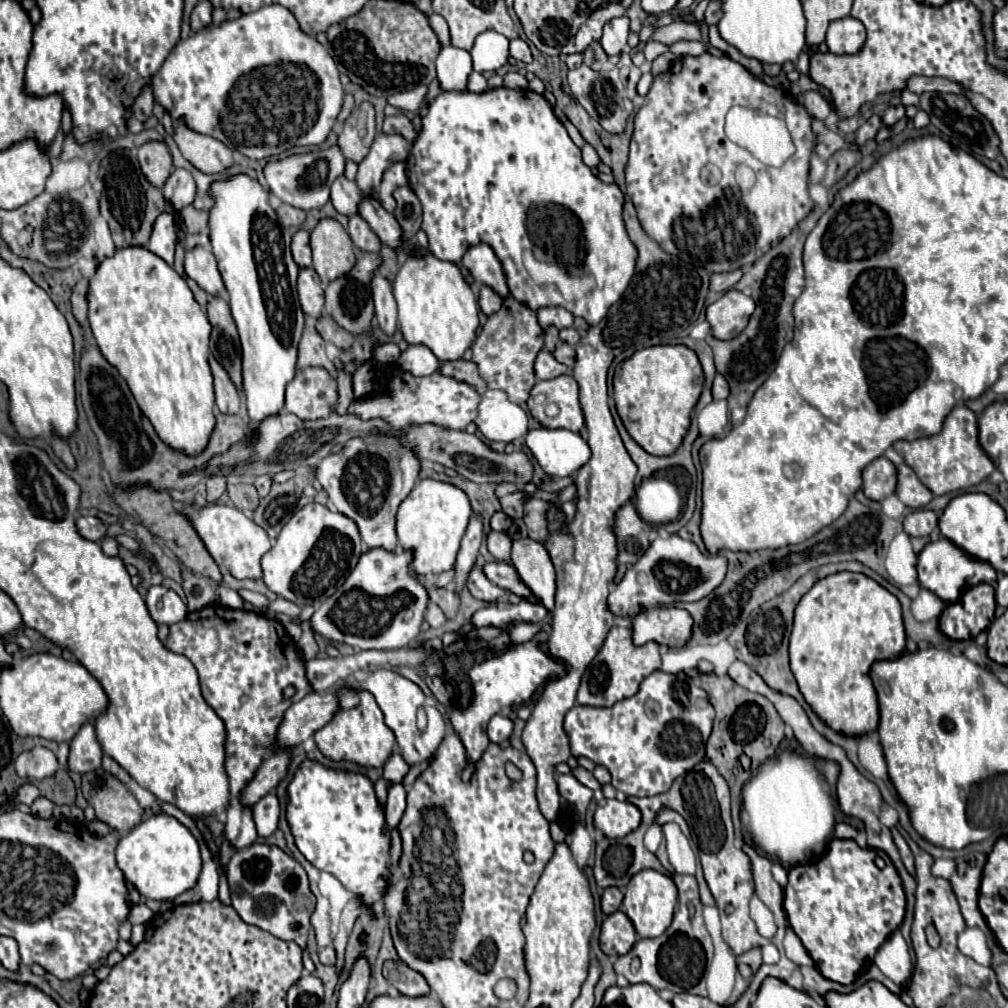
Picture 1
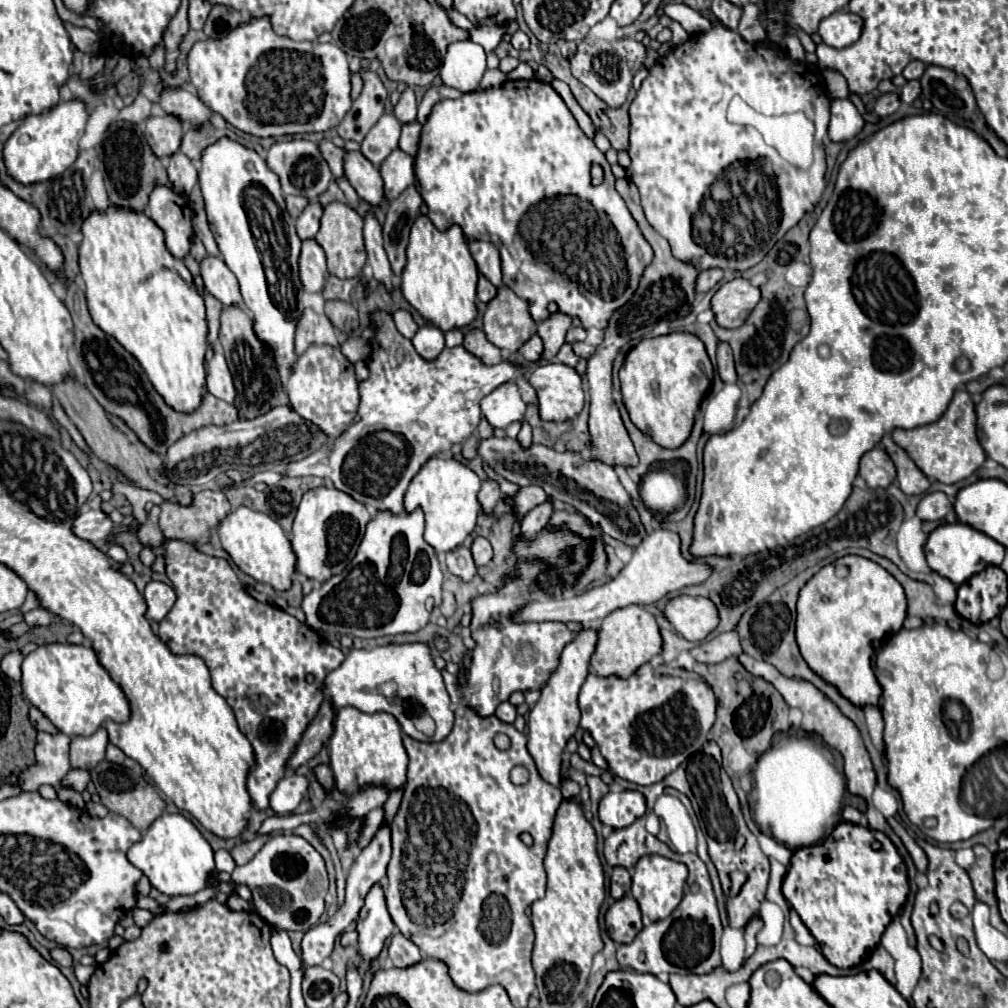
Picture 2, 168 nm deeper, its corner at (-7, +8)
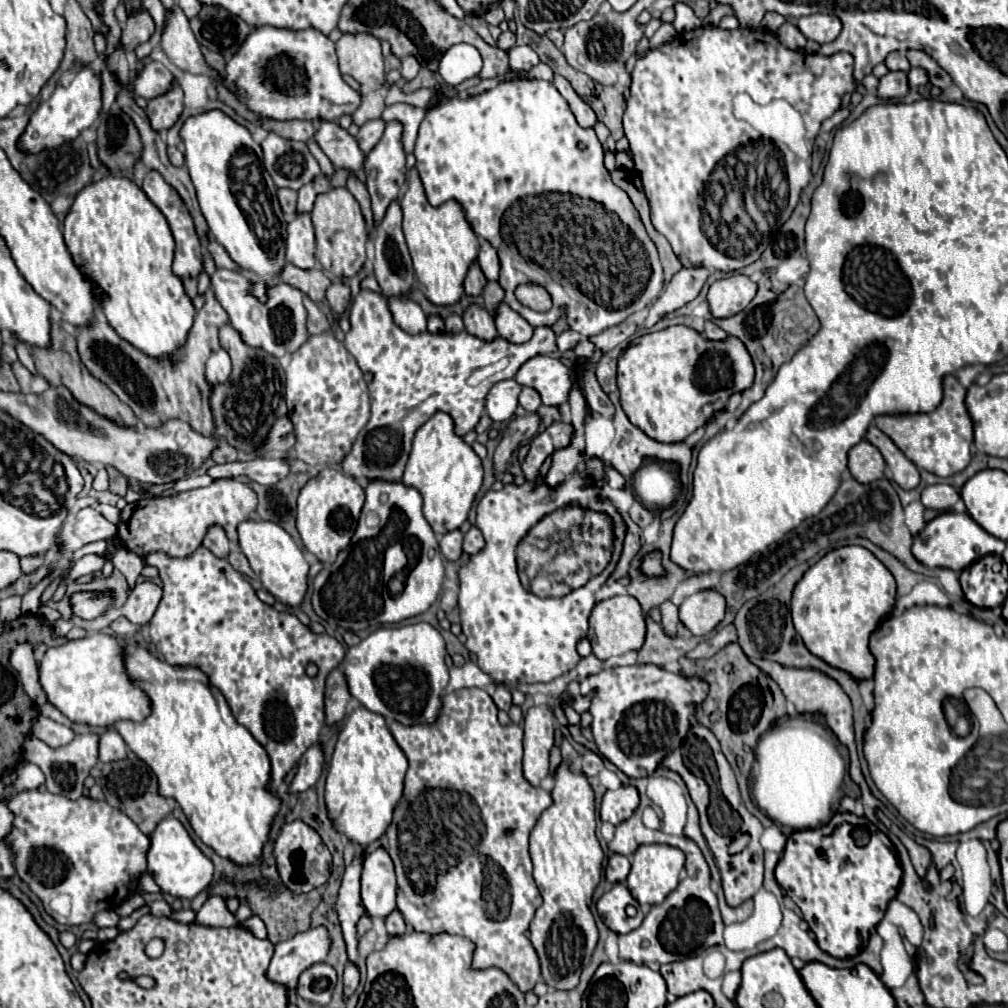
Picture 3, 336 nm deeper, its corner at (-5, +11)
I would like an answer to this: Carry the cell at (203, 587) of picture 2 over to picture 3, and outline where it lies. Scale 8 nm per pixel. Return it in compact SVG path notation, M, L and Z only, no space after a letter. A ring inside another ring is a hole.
M198 546L184 558L172 558L164 552L152 552L146 556L146 564L160 570L164 588L164 598L148 624L152 646L162 652L168 664L196 666L206 672L212 686L216 686L228 700L234 718L244 728L248 728L248 732L268 752L272 770L266 790L284 794L284 776L302 758L302 754L318 742L320 728L324 726L324 682L326 676L344 660L346 652L342 644L328 634L314 634L294 614L278 612L272 606L264 604L256 596L254 588L242 578L242 574L228 564L228 560L214 556L204 546ZM310 662L318 666L316 678L308 678L304 672Z

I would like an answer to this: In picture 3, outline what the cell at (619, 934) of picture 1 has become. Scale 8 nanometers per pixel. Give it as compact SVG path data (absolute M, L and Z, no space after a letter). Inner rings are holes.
M614 884L612 890L606 892L598 900L596 906L598 906L598 914L602 916L604 924L616 934L628 934L628 932L636 930L644 919L644 913L641 911L638 902L630 896L630 892L624 884ZM626 906L638 908L638 914L634 918L628 918L624 912Z

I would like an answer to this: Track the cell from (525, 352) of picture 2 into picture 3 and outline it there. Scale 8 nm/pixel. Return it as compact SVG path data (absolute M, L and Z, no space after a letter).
M502 304L502 308L498 308L496 328L498 328L500 338L504 338L512 344L528 342L534 332L534 328L526 320L522 320L522 316L518 316L512 308L506 308L506 304Z

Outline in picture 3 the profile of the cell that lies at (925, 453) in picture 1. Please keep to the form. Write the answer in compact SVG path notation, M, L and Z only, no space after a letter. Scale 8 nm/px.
M956 376L944 378L944 400L942 404L928 414L906 414L906 416L878 416L874 424L906 454L910 462L918 468L932 472L940 478L948 478L956 472L962 472L972 458L974 430L972 420L966 408L966 388L960 386Z

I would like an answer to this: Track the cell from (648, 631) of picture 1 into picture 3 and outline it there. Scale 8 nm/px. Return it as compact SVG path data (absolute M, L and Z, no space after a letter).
M702 590L688 596L680 604L680 622L694 636L706 636L722 622L724 608L726 608L726 602L718 592Z

